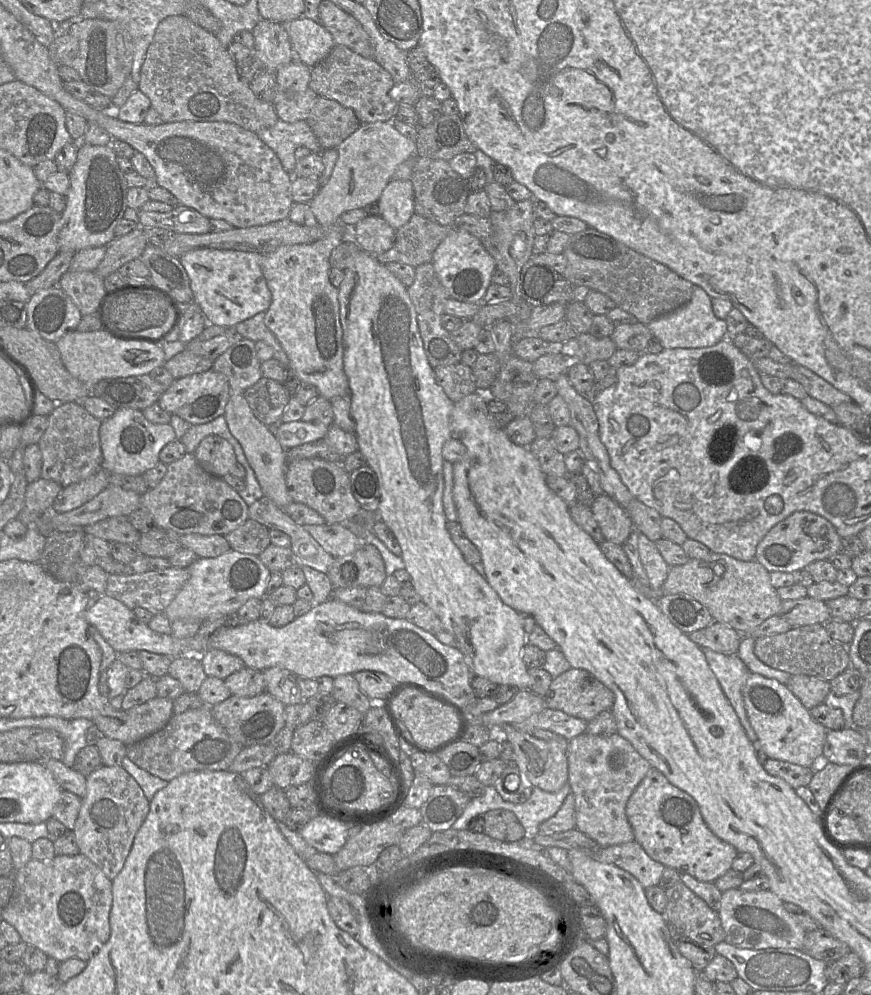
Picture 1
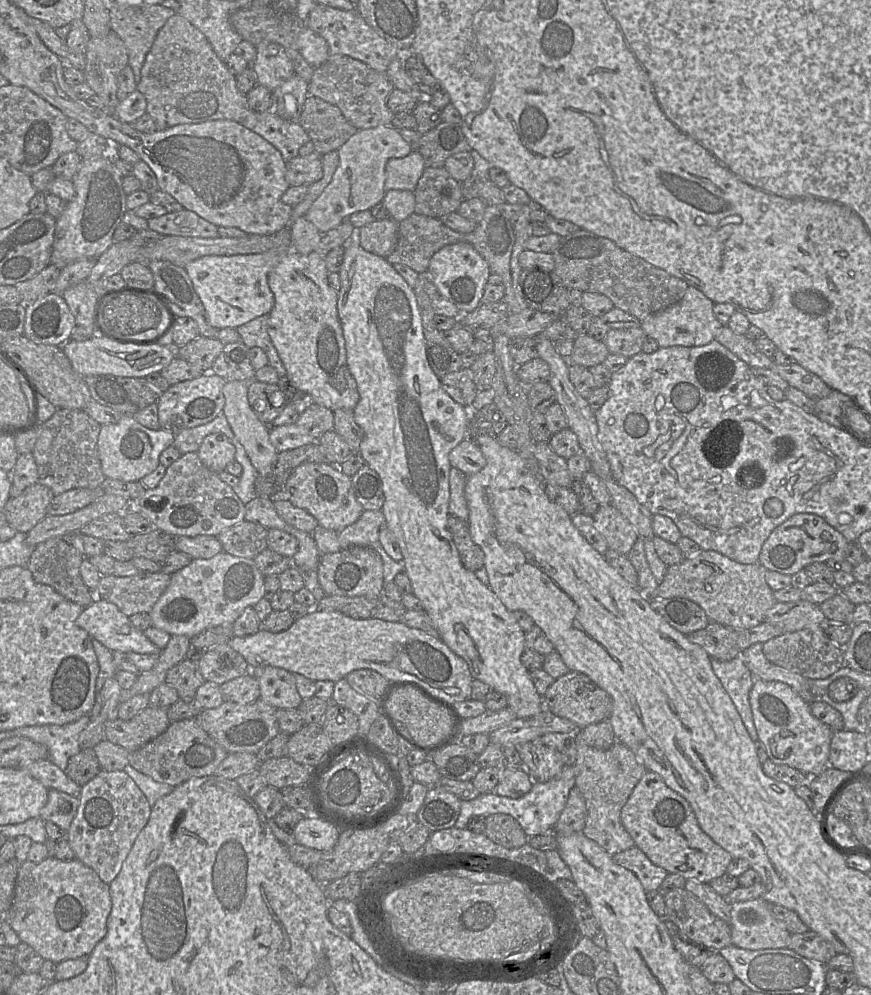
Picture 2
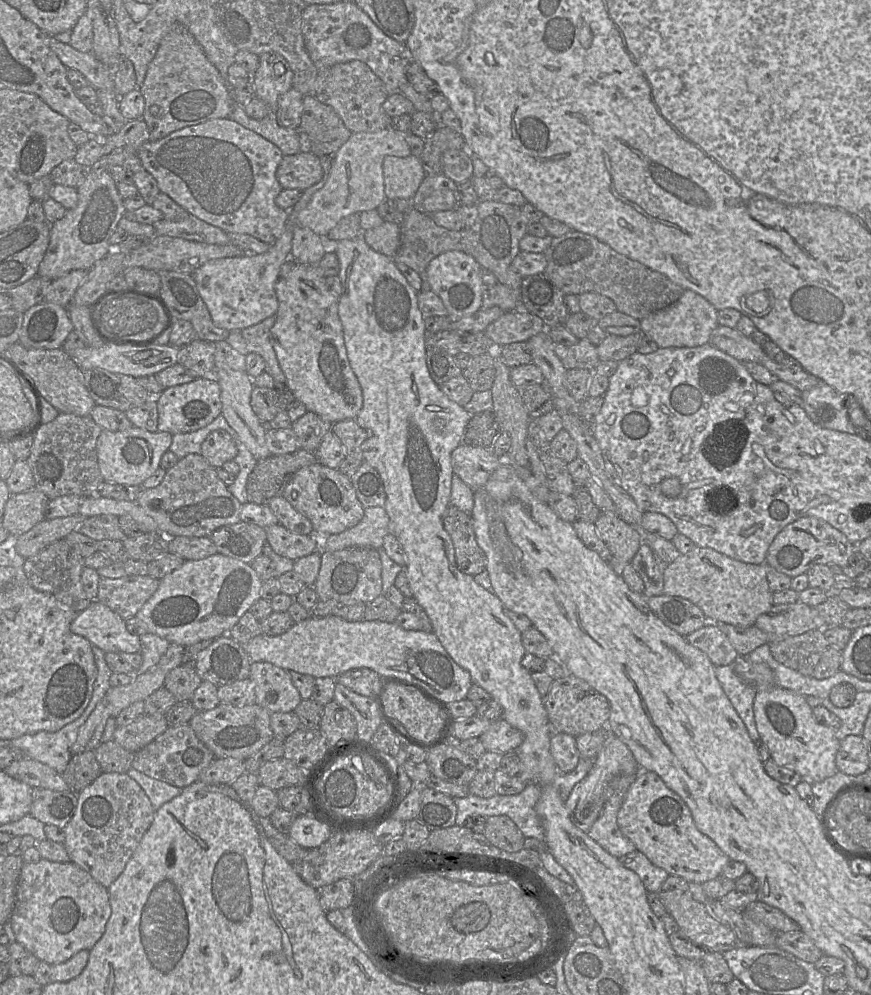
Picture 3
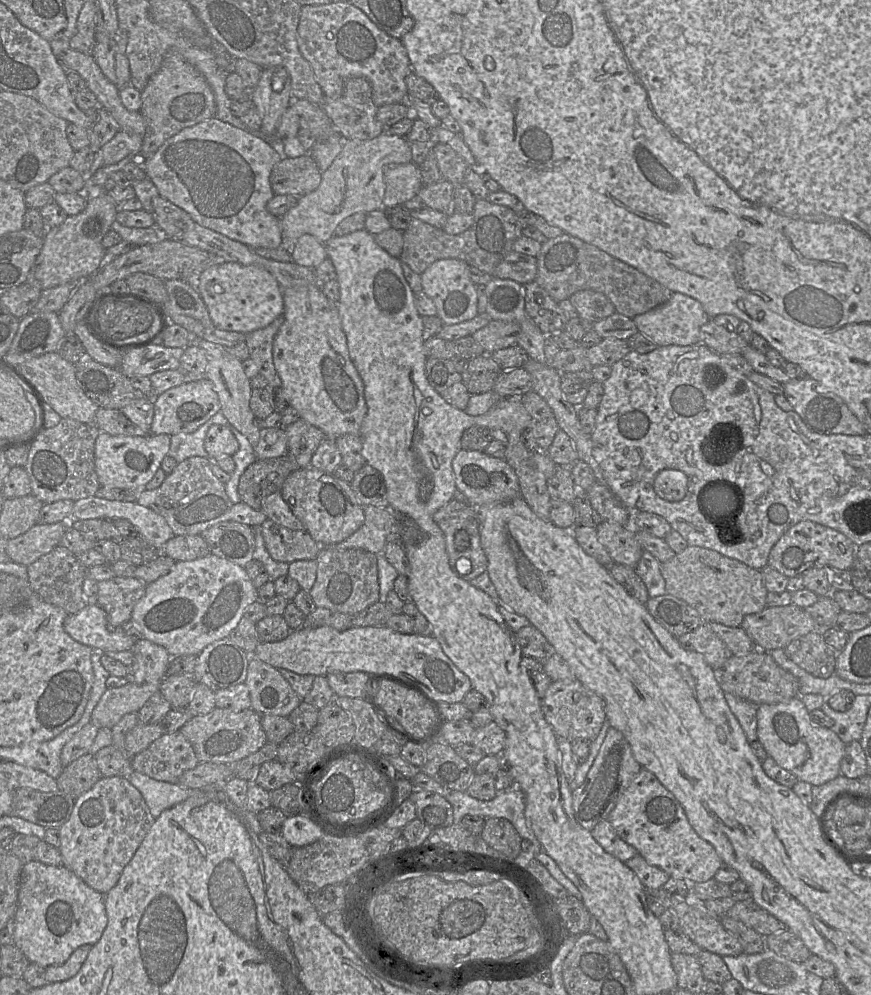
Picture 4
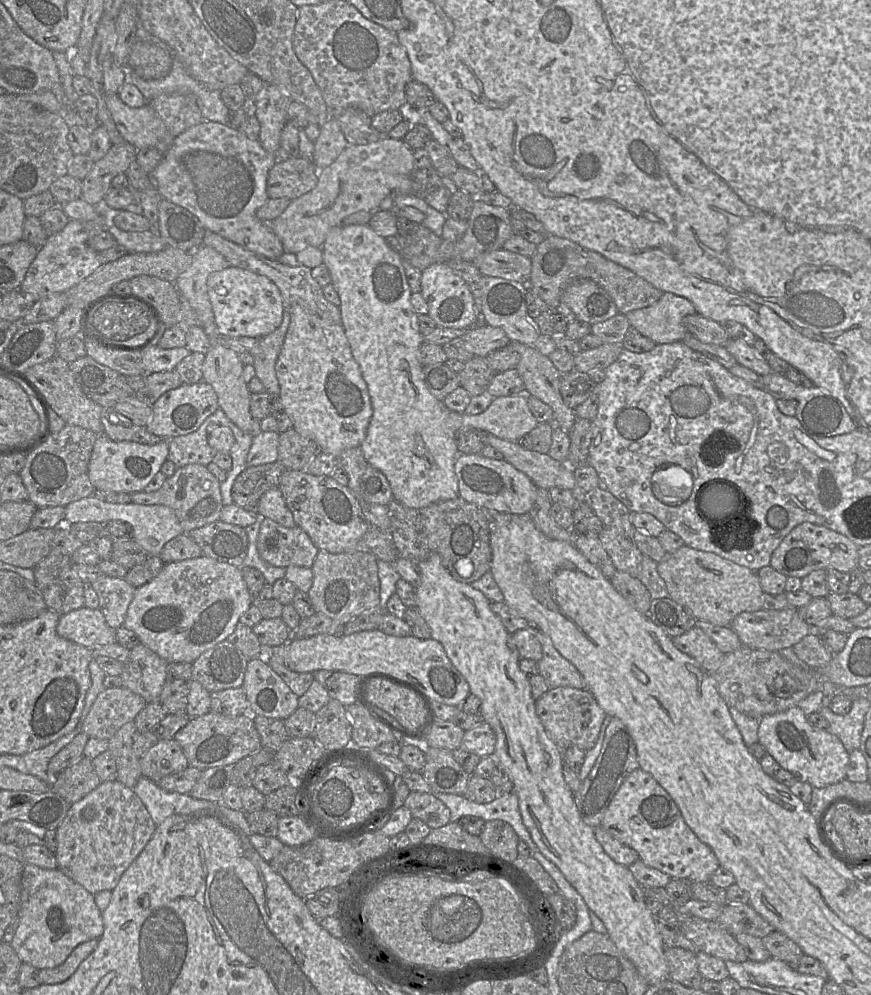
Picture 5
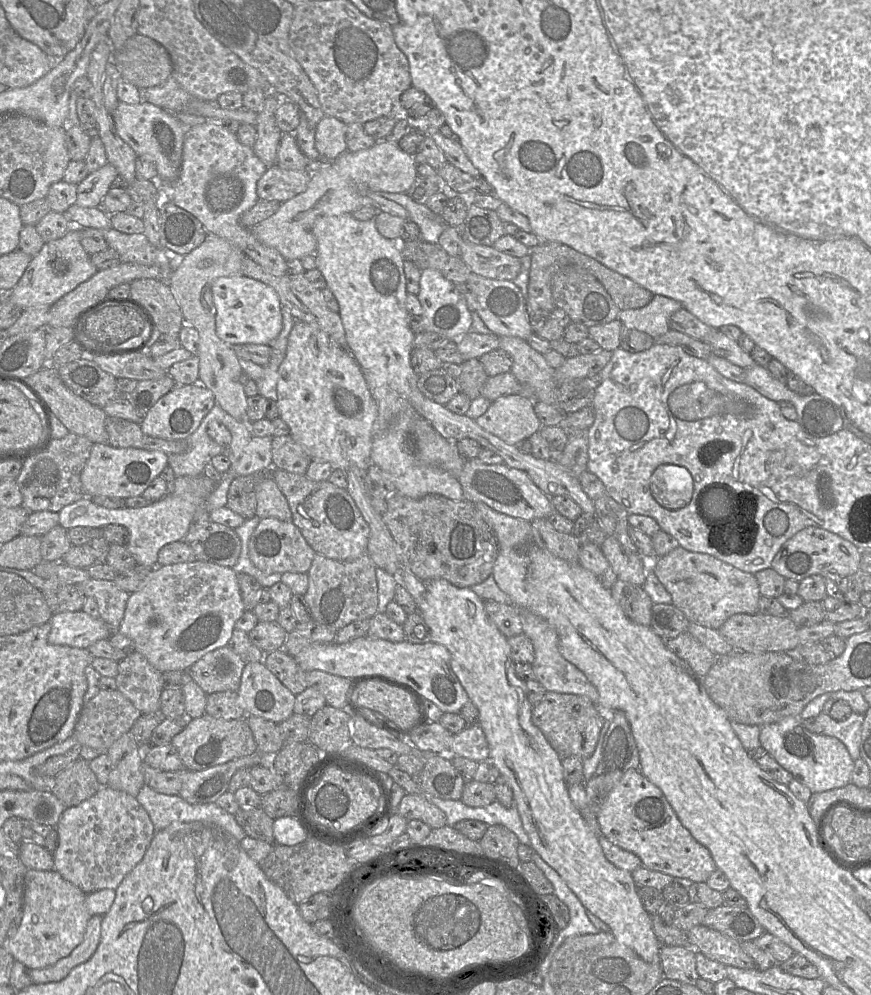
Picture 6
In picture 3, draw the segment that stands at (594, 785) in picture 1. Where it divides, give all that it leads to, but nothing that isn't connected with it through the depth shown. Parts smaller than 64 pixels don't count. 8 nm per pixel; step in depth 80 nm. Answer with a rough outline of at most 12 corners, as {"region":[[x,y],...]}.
{"region":[[636,776],[613,780],[613,793],[587,832],[616,858],[636,850],[617,824]]}

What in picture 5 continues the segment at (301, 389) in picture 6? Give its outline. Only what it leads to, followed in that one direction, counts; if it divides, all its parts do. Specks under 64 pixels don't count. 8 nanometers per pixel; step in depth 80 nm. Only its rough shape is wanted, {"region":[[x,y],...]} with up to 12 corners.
{"region":[[300,306],[276,361],[293,428],[339,457],[373,408],[343,325]]}

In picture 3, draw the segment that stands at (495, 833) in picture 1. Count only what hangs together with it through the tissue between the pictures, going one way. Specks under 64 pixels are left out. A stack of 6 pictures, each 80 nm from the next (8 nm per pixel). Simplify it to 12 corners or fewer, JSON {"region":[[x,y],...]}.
{"region":[[508,816],[487,817],[483,834],[501,850],[524,848],[525,836]]}

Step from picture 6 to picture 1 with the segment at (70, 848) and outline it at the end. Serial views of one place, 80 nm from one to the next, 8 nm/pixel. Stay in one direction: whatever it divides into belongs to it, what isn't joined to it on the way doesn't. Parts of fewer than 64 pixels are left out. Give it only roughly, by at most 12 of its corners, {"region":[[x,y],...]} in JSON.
{"region":[[121,766],[86,779],[73,833],[111,881],[150,809]]}

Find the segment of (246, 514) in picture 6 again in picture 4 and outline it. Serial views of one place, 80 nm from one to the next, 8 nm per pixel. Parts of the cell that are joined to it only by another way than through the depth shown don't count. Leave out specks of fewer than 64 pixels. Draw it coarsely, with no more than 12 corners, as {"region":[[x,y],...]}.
{"region":[[291,454],[257,459],[240,477],[241,501],[261,510],[299,468]]}

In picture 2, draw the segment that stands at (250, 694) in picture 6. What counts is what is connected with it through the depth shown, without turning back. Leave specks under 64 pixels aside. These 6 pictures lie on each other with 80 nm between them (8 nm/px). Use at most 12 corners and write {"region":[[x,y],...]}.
{"region":[[252,668],[260,699],[276,709],[302,703],[294,674]]}

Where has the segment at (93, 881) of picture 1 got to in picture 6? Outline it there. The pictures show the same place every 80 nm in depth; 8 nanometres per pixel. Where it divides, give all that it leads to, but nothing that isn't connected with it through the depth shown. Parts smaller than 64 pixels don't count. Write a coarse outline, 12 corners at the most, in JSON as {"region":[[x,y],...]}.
{"region":[[27,870],[22,921],[5,945],[32,970],[82,942],[82,890],[55,870]]}

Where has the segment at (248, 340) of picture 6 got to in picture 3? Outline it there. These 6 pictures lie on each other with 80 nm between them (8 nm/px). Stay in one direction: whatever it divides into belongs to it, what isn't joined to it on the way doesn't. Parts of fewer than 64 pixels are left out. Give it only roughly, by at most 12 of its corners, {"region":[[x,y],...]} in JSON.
{"region":[[328,179],[302,191],[268,251],[210,260],[192,273],[215,326],[276,314],[296,216]]}

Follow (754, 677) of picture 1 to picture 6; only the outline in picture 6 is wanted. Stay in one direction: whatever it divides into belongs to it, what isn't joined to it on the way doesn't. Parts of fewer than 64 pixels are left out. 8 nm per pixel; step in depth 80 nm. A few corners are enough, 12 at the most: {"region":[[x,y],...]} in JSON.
{"region":[[800,716],[761,726],[760,743],[813,793],[851,783],[854,760]]}

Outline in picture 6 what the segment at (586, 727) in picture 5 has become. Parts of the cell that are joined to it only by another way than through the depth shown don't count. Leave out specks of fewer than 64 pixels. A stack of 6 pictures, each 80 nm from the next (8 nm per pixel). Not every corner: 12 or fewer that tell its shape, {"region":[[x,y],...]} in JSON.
{"region":[[546,691],[532,722],[561,758],[589,758],[604,712]]}

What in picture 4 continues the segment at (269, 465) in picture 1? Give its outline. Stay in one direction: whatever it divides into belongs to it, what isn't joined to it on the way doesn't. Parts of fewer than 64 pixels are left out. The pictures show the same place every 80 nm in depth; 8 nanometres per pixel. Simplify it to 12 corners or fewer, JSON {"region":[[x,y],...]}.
{"region":[[209,359],[223,415],[255,447],[264,420],[250,408],[252,387],[242,361]]}

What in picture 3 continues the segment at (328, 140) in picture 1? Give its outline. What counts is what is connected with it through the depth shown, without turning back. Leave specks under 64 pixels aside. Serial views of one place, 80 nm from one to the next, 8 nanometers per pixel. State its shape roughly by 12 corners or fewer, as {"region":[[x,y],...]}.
{"region":[[314,95],[303,97],[299,130],[310,152],[333,156],[352,134]]}

